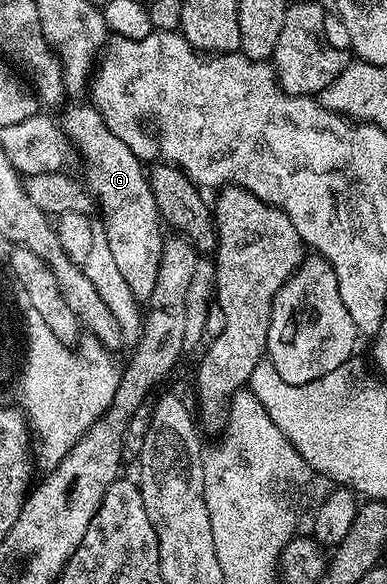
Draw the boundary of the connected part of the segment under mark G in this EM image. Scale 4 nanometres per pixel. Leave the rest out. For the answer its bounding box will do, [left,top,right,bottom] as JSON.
[63,103,163,302]

